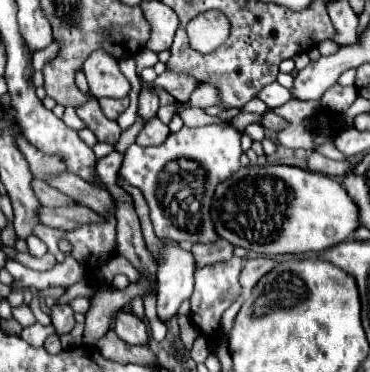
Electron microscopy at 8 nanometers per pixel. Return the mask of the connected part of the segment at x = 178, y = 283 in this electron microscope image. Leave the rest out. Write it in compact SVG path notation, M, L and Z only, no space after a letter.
M166 240L162 262L158 264L158 318L168 322L176 316L180 304L194 290L194 256L176 242Z

